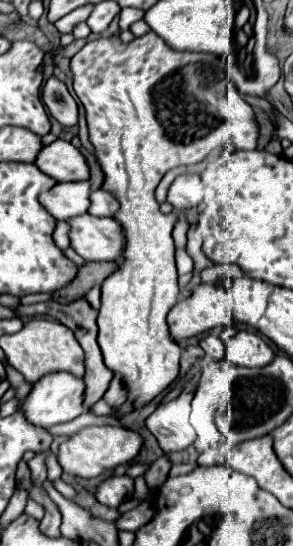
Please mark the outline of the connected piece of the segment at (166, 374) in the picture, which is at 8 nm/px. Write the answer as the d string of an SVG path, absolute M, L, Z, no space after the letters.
M154 32L134 38L130 44L122 44L118 36L88 42L72 58L70 68L74 72L74 92L86 108L90 142L106 176L102 188L118 198L120 210L116 212L116 220L122 224L126 236L126 260L120 270L108 276L102 284L98 346L108 368L118 374L122 382L126 382L130 390L128 400L134 400L134 406L140 408L166 390L180 370L178 362L182 348L172 340L166 322L168 312L178 302L178 276L174 266L174 242L170 234L180 218L186 218L188 222L196 222L198 218L196 210L172 212L172 216L164 216L154 196L156 186L168 170L202 162L218 146L226 146L226 150L254 150L258 126L252 106L240 96L236 84L228 80L222 58L200 52L172 50Z

